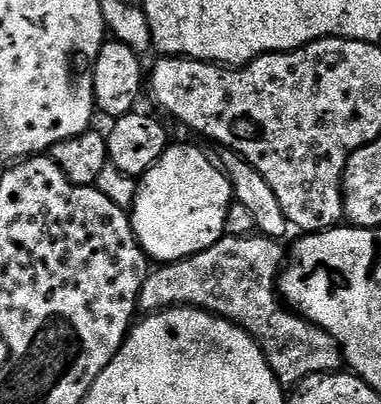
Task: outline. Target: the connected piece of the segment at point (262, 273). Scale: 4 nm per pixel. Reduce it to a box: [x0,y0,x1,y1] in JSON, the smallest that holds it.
[137,236,343,388]

